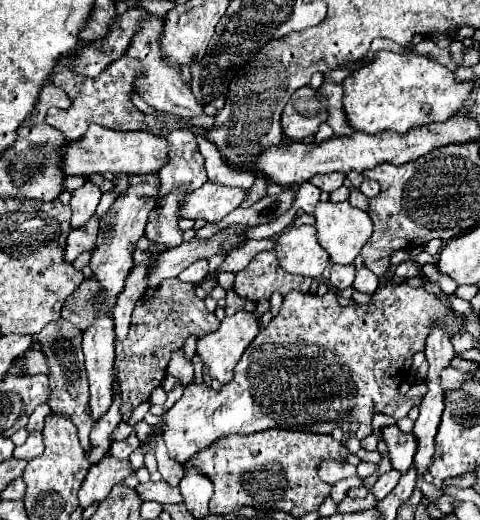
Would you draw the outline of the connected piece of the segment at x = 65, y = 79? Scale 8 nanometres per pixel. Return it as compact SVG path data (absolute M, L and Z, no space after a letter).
M120 57L114 61L108 69L104 69L98 77L78 75L72 69L64 69L53 77L53 84L62 88L71 97L72 105L68 109L48 109L46 123L54 129L66 131L68 141L78 141L84 137L88 127L92 123L108 127L108 129L120 129L120 131L136 131L144 129L144 113L132 103L132 95L136 93L134 83L136 77L140 77L140 61L134 57Z

